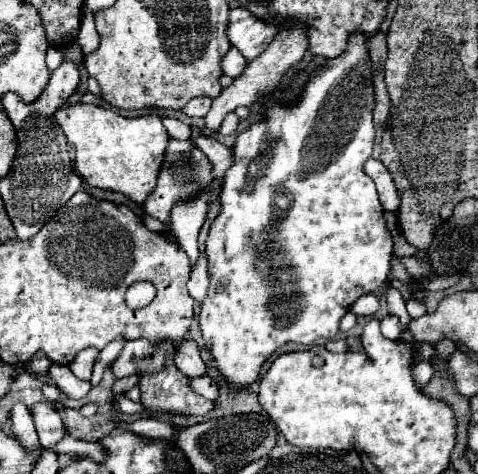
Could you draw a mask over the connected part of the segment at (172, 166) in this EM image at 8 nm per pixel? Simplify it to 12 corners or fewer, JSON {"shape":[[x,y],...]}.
{"shape":[[170,139],[144,211],[166,221],[178,199],[210,183],[210,161]]}

